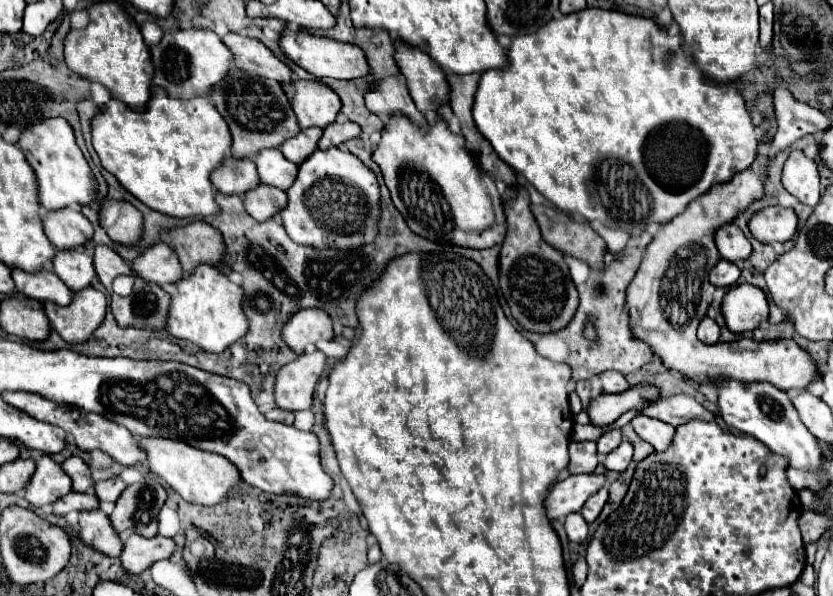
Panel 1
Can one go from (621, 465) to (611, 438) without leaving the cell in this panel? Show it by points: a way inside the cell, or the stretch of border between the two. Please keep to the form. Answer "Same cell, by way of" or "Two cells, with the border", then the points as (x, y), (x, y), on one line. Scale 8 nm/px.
Two cells, with the border (601, 459), (604, 459), (609, 453), (612, 453), (621, 444), (623, 437)

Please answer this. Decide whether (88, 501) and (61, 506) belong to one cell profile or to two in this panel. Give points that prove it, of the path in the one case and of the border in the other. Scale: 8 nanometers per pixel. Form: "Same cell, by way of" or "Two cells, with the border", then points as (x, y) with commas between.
Same cell, by way of (77, 499), (64, 508)

